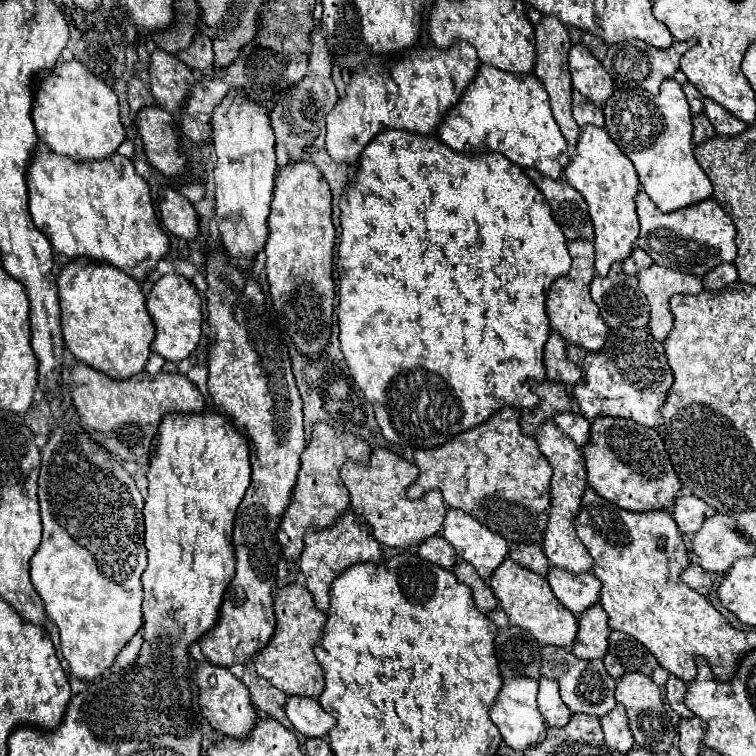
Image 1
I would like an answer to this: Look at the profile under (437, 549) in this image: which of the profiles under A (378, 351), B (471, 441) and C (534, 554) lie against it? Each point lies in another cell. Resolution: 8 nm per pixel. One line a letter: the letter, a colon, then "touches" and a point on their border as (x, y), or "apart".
A: apart
B: apart
C: apart

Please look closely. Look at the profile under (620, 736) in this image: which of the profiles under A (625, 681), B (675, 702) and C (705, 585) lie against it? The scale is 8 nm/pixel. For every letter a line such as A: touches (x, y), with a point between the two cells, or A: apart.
A: touches (627, 721)
B: apart
C: apart

